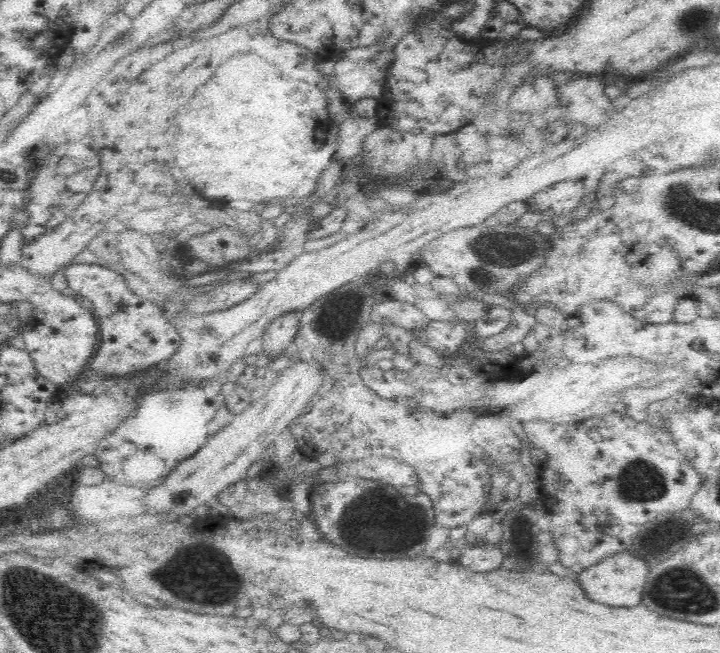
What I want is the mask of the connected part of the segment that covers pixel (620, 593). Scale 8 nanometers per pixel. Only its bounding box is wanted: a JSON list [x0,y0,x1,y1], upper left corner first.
[573,551,652,608]

